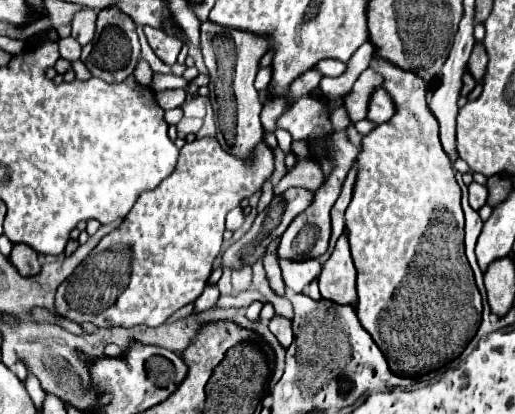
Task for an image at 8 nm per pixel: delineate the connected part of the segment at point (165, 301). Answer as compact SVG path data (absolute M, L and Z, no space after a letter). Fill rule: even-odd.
M201 138L197 142L185 144L181 148L179 162L173 174L165 178L153 192L141 194L139 202L131 208L131 214L127 214L123 224L111 234L107 234L85 258L85 262L75 268L75 274L71 274L71 278L67 278L57 288L57 314L77 324L91 322L93 326L163 324L175 310L199 298L211 274L213 260L221 252L227 212L239 206L241 200L259 192L273 172L275 154L265 140L255 146L255 154L249 160L227 154L227 150L223 150L215 138Z

